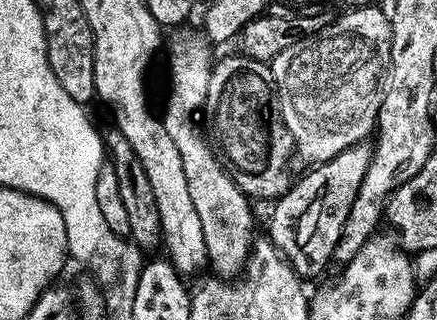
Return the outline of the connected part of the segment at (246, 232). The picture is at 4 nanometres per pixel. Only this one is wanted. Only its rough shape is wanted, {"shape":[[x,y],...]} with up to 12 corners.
{"shape":[[186,33],[161,108],[219,280],[243,274],[251,200],[194,120],[208,93],[207,40]]}

